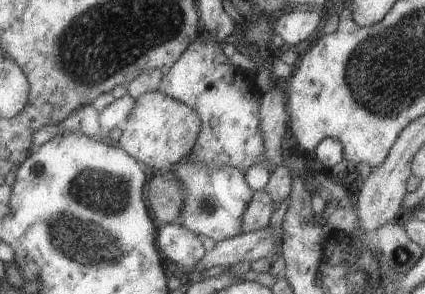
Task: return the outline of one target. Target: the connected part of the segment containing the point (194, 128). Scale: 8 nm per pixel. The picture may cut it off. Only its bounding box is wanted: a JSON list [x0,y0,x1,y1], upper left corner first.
[117,91,201,173]

